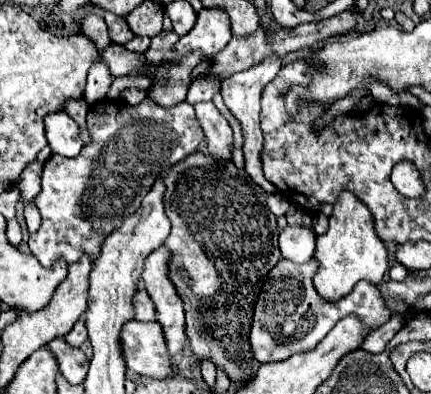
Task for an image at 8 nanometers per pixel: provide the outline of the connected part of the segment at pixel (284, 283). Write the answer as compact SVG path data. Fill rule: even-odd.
M281 259L275 269L271 269L255 305L251 325L251 347L259 363L283 361L291 357L291 353L313 349L345 315L359 313L359 317L363 317L367 325L375 325L379 317L387 317L387 313L383 313L383 305L379 305L379 293L375 293L377 285L367 285L367 281L361 281L347 297L343 297L343 301L335 301L335 305L331 305L315 293L313 275L315 259L303 265Z

